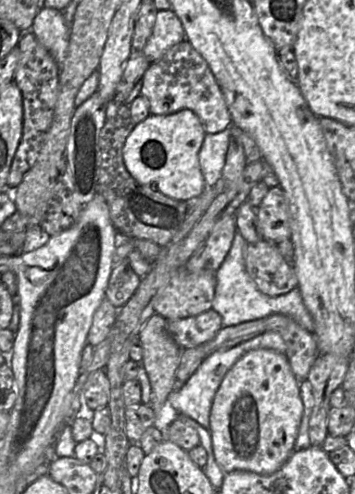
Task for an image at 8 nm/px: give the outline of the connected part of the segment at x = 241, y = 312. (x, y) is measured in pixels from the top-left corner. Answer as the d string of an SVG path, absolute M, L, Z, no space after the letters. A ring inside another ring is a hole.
M237 229L229 253L220 268L217 270L217 284L212 309L221 315L223 326L234 326L279 313L291 317L301 327L313 334L313 320L303 303L298 287L279 296L268 296L256 287L255 283L246 271L244 255L247 245L248 243Z

